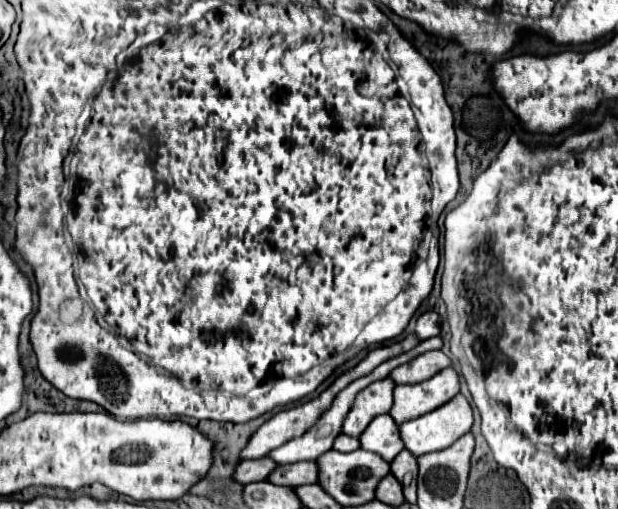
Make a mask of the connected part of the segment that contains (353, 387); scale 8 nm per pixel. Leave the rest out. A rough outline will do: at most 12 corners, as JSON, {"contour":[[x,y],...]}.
{"contour":[[421,341],[349,383],[301,437],[269,451],[275,463],[315,461],[333,447],[357,391],[413,357],[441,349]]}

